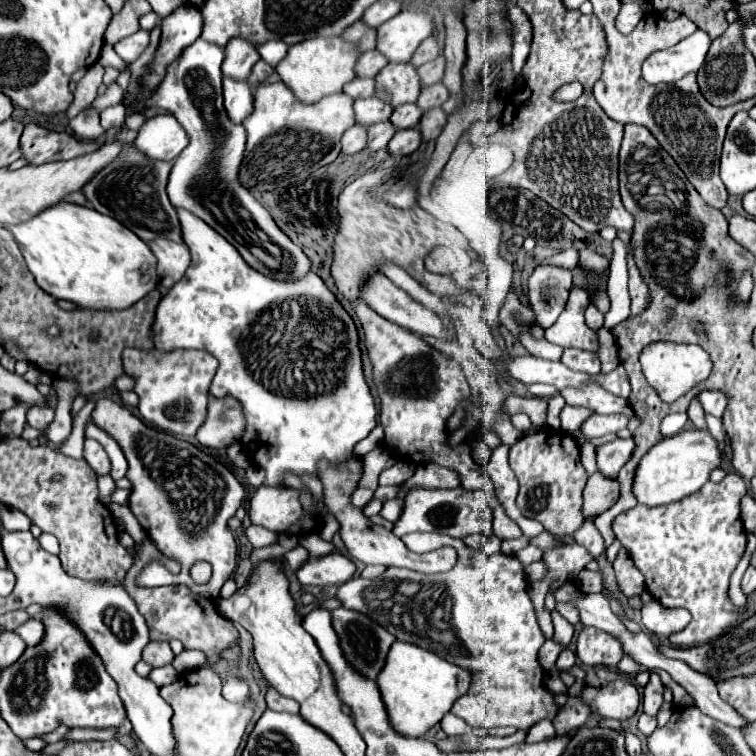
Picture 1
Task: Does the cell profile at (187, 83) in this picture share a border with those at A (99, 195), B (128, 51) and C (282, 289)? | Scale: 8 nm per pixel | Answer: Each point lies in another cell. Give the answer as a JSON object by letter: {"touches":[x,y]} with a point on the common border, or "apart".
{"A":{"touches":[166,191]},"B":"apart","C":{"touches":[237,250]}}

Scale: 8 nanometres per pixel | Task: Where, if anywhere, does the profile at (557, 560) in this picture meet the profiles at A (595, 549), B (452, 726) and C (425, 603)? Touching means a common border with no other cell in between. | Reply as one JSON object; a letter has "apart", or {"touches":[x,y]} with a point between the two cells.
{"A":{"touches":[583,547]},"B":"apart","C":{"touches":[535,612]}}

